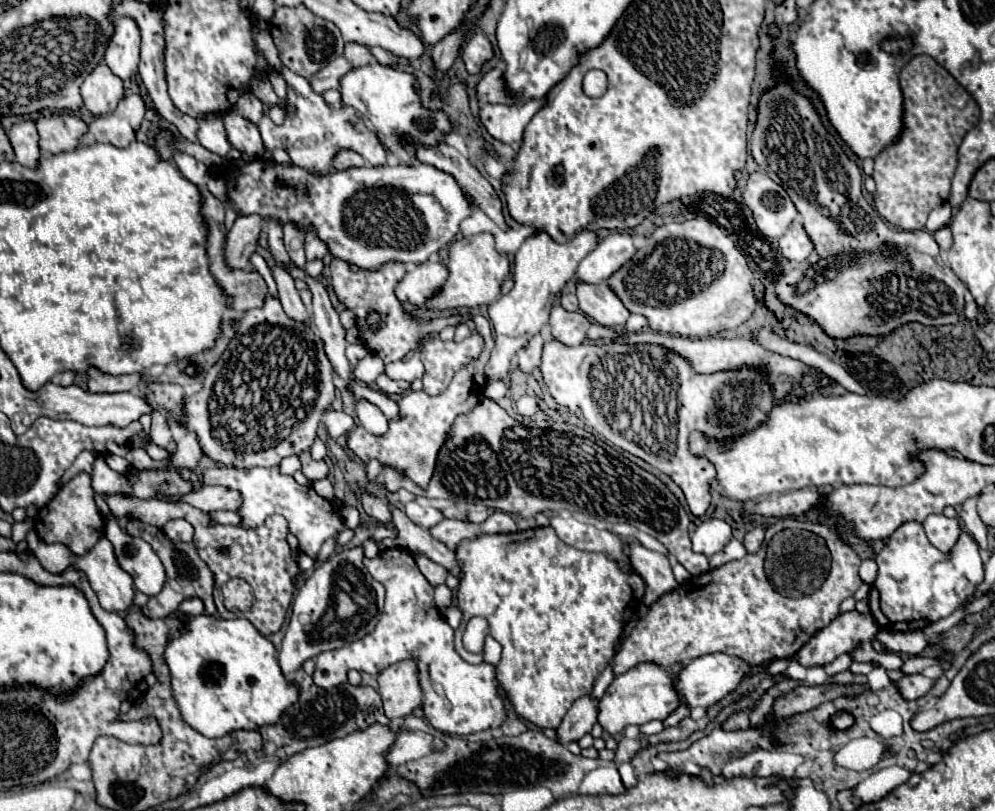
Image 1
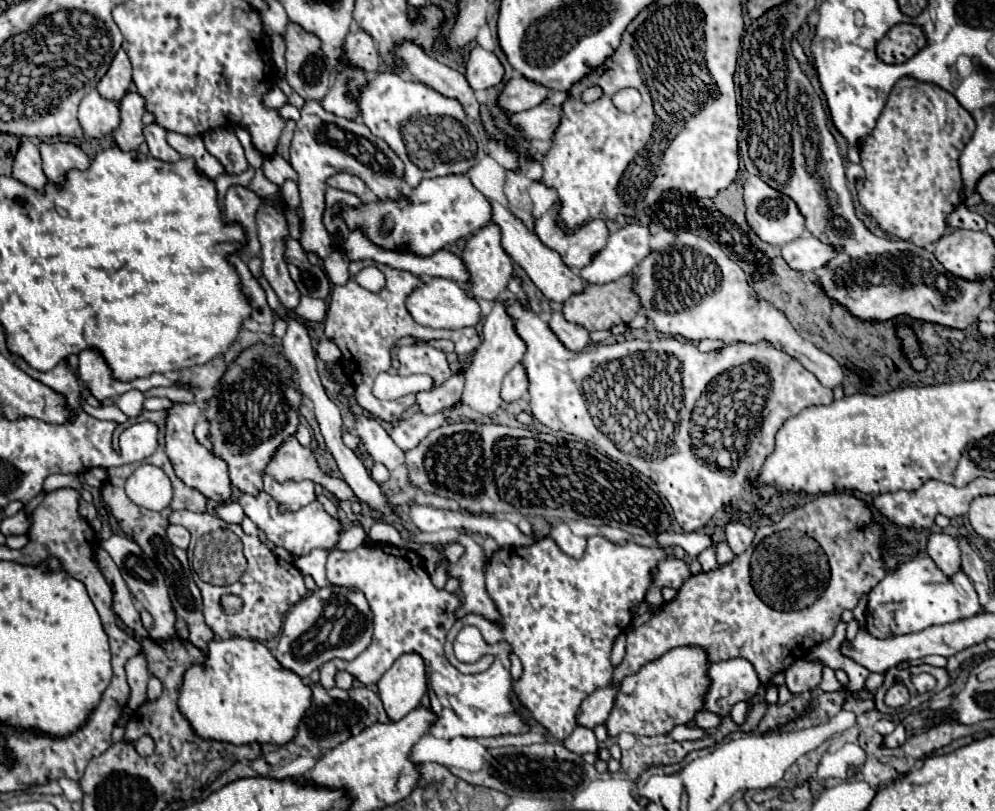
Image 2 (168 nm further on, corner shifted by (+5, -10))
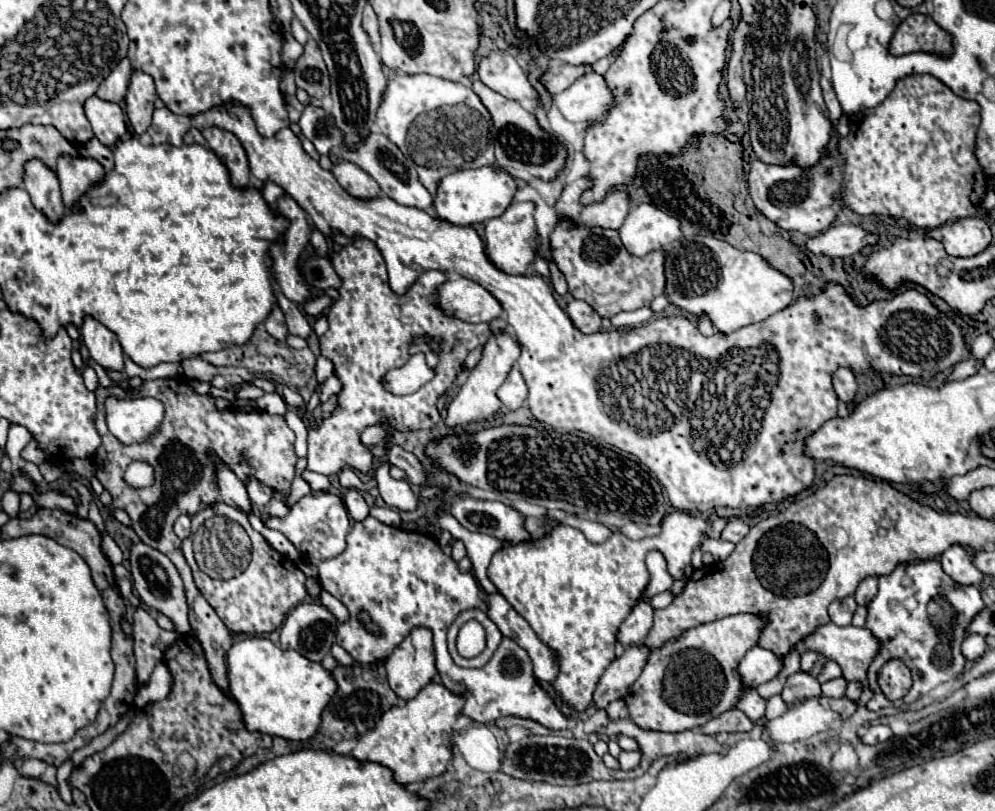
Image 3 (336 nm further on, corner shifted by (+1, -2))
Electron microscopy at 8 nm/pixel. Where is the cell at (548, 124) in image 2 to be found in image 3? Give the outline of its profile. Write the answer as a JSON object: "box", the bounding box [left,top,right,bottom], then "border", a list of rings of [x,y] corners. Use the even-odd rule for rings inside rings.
{"box":[552,69,612,123],"border":[[[588,69],[584,77],[576,79],[566,91],[552,97],[560,113],[572,123],[586,123],[604,117],[612,103],[612,95],[602,79],[602,75]]]}

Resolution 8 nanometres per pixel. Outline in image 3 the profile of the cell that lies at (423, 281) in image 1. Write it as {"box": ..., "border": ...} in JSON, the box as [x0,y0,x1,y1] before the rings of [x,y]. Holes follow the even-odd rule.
{"box":[436,277,500,323],"border":[[[458,277],[448,279],[438,287],[438,303],[436,307],[450,317],[468,321],[468,323],[482,323],[492,321],[500,315],[500,303],[478,283]]]}

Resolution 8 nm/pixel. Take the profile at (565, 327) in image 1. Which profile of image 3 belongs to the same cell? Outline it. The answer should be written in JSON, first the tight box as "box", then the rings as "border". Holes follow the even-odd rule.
{"box":[564,301,600,335],"border":[[[570,301],[564,311],[582,333],[590,335],[600,331],[600,315],[586,301]]]}

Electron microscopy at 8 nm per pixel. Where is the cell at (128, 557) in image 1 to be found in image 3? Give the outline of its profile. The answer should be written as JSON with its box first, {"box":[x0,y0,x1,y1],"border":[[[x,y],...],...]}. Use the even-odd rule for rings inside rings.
{"box":[130,543,192,635],"border":[[[132,543],[130,545],[130,573],[132,573],[134,587],[140,595],[140,599],[148,607],[154,607],[160,613],[164,613],[166,617],[170,617],[176,633],[184,635],[184,633],[192,631],[190,621],[188,621],[188,605],[186,605],[186,597],[184,597],[182,579],[180,579],[176,567],[172,565],[172,561],[164,553],[160,553],[158,549],[152,549],[144,543]]]}

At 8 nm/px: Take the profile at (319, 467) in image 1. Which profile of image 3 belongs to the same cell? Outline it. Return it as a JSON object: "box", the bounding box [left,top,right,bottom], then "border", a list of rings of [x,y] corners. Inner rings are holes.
{"box":[92,375,296,691],"border":[[[180,375],[174,379],[154,379],[144,381],[144,385],[138,389],[140,393],[146,393],[148,397],[156,397],[166,407],[166,417],[162,421],[162,429],[156,437],[142,445],[122,445],[106,425],[104,417],[104,401],[110,397],[110,393],[116,391],[120,397],[130,397],[128,391],[122,391],[120,387],[110,389],[96,389],[96,401],[98,401],[98,417],[96,427],[102,437],[102,447],[92,457],[96,467],[96,477],[104,485],[106,491],[112,495],[112,505],[126,509],[132,521],[132,529],[136,535],[150,547],[162,551],[178,569],[184,591],[190,607],[190,625],[206,653],[208,667],[212,673],[214,683],[226,691],[228,679],[226,679],[226,651],[232,645],[230,631],[222,623],[222,619],[216,615],[216,611],[208,605],[208,601],[202,597],[200,589],[196,589],[192,571],[182,555],[182,541],[178,541],[172,525],[178,515],[194,515],[208,505],[214,505],[218,501],[218,485],[214,481],[214,467],[208,457],[208,453],[216,453],[224,463],[232,465],[236,469],[236,475],[246,481],[248,477],[256,477],[258,481],[266,483],[274,491],[288,491],[294,479],[294,467],[296,467],[296,453],[294,453],[294,431],[288,427],[286,419],[282,415],[270,415],[268,411],[254,411],[254,413],[240,413],[240,411],[216,411],[214,397],[208,395],[196,395],[190,387],[190,381]],[[132,461],[148,461],[156,469],[156,483],[148,489],[132,489],[124,483],[122,475],[126,467]]]}

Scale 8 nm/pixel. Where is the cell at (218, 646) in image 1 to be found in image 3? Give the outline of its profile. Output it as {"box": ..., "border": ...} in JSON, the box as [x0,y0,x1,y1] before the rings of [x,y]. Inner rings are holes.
{"box":[226,637,336,741],"border":[[[246,637],[234,641],[226,653],[228,693],[242,711],[242,721],[248,731],[284,737],[288,741],[310,739],[318,725],[322,709],[336,693],[336,681],[320,663],[308,661],[300,653],[282,651],[270,639]]]}

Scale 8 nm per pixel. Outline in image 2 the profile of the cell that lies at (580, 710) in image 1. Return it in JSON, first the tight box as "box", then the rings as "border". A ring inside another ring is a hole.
{"box":[578,683,618,729],"border":[[[608,683],[606,687],[598,687],[592,695],[588,695],[582,705],[580,705],[580,713],[578,713],[578,725],[584,725],[588,729],[594,729],[596,725],[604,723],[612,711],[616,693],[618,693],[618,685]]]}

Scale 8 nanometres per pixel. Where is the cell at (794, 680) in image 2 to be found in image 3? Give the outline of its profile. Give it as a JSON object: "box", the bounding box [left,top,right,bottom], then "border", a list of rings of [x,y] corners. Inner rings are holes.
{"box":[782,671,822,703],"border":[[[798,671],[798,673],[790,675],[784,683],[784,689],[782,689],[782,697],[786,703],[794,703],[794,699],[816,697],[820,693],[822,691],[820,691],[818,679],[808,671]]]}

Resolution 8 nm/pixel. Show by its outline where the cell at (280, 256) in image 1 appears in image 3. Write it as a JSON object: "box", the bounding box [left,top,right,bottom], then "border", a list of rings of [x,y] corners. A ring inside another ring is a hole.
{"box":[268,195,310,305],"border":[[[290,195],[278,197],[278,201],[276,201],[276,205],[274,205],[274,211],[276,211],[276,215],[288,219],[288,227],[286,227],[286,231],[284,231],[284,235],[282,235],[282,241],[276,241],[276,243],[270,245],[270,251],[268,251],[268,253],[270,253],[270,259],[272,259],[272,273],[274,273],[274,279],[278,281],[280,289],[282,289],[282,293],[284,293],[290,301],[302,305],[302,303],[306,303],[308,297],[310,297],[310,291],[308,291],[308,287],[302,283],[302,277],[300,277],[300,273],[298,273],[300,253],[302,253],[302,249],[306,247],[306,243],[310,241],[308,215],[306,215],[306,211],[304,211]]]}

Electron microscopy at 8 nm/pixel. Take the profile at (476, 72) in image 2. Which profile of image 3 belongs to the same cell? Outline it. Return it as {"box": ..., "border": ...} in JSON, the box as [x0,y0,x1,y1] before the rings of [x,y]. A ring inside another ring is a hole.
{"box":[476,49,538,101],"border":[[[494,49],[486,57],[482,57],[476,71],[484,85],[508,99],[520,101],[524,97],[538,97],[538,93],[530,87],[526,73],[518,65],[518,61],[500,49]]]}

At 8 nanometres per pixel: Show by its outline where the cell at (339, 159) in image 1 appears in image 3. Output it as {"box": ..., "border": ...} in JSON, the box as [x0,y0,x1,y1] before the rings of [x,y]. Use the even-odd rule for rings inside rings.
{"box":[320,157,382,199],"border":[[[322,157],[320,165],[324,169],[328,169],[336,177],[336,181],[354,197],[372,199],[372,197],[380,197],[382,195],[378,183],[354,163],[346,163],[346,161],[344,163],[330,163],[328,157]]]}

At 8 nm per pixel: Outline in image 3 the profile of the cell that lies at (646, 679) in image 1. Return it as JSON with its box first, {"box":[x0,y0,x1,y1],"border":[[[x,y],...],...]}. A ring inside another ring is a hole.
{"box":[624,613,762,733],"border":[[[740,613],[698,625],[664,643],[656,653],[650,653],[642,675],[624,697],[630,719],[642,729],[678,733],[700,727],[712,717],[734,709],[744,691],[736,675],[736,665],[756,645],[762,627],[762,617]]]}

